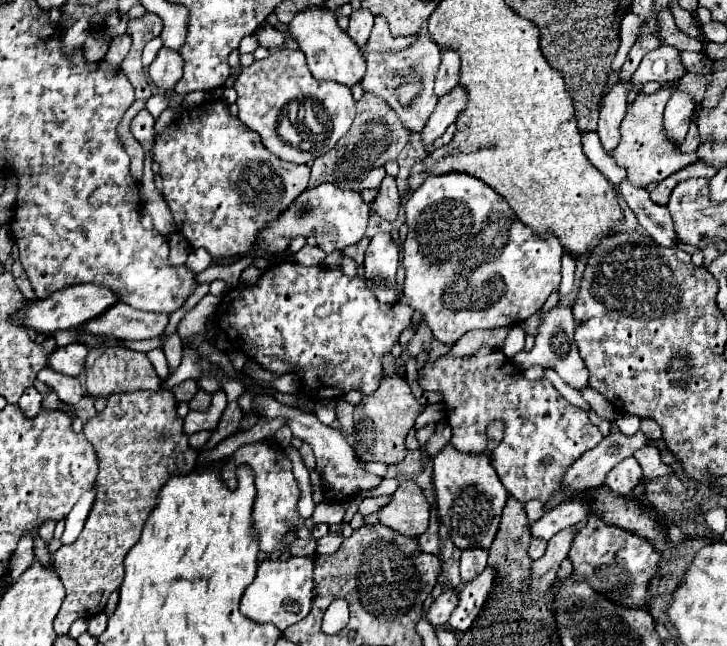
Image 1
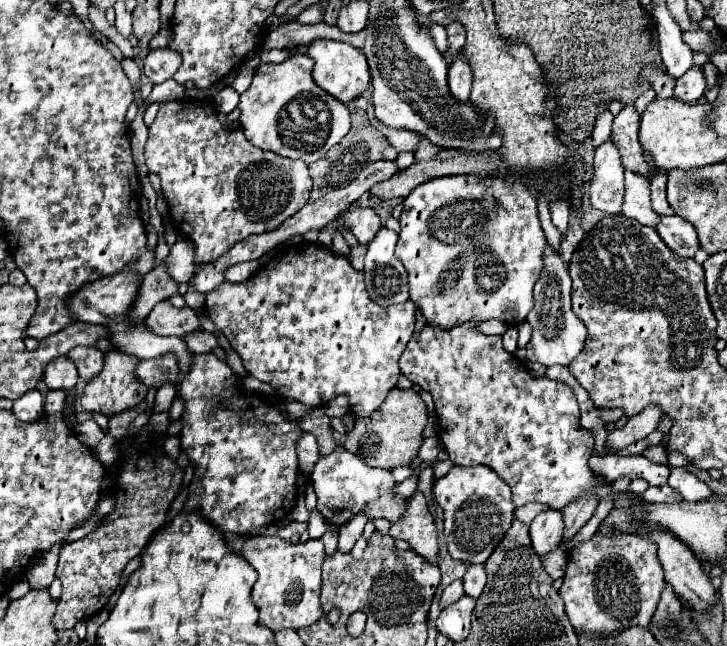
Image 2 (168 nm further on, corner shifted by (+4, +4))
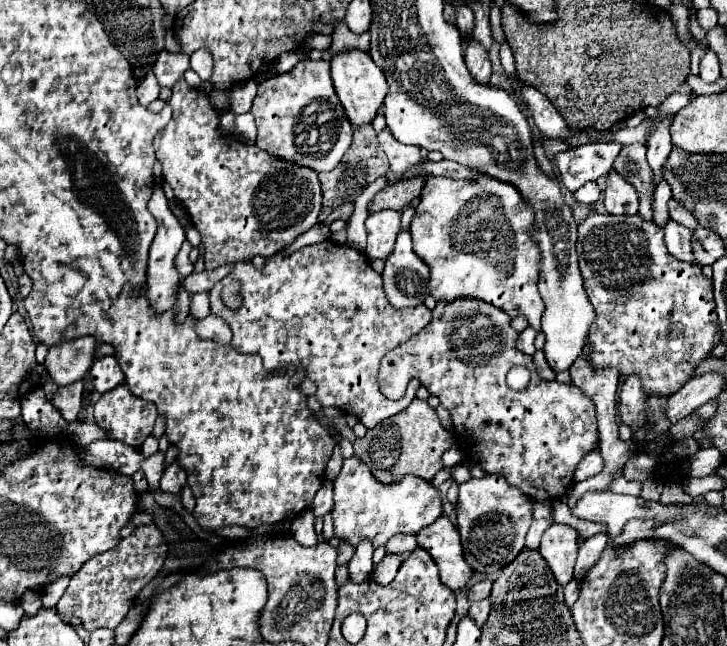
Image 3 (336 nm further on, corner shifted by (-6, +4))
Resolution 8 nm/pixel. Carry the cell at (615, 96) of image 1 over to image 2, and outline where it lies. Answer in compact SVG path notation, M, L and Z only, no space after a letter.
M607 141L599 149L595 149L589 201L599 211L619 215L623 207L623 195L625 195L625 183L623 183L623 167L619 151L613 145L613 141Z

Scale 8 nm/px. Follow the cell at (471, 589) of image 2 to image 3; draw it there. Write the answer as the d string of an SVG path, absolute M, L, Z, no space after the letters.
M489 597L483 599L483 601L477 601L477 603L471 603L471 609L469 609L469 615L479 623L483 625L487 615L489 615L489 609L491 609L491 603L489 603Z

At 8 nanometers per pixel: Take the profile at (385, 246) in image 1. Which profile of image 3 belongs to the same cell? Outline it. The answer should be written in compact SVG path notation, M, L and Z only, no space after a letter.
M409 231L397 235L393 253L385 259L383 289L395 309L415 307L429 295L427 265L413 253Z

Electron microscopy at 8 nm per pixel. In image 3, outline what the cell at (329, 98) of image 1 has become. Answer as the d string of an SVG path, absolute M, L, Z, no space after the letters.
M299 61L289 73L259 83L251 113L257 123L257 145L273 157L293 161L315 171L331 171L339 165L353 141L353 125L335 95L329 61Z

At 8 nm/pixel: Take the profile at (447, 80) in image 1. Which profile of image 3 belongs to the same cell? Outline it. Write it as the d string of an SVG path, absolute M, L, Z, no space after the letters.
M457 5L457 27L461 31L461 35L467 35L471 37L471 31L473 31L473 11L465 5Z

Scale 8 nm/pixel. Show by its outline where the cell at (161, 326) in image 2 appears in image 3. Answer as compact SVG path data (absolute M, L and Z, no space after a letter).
M209 315L205 319L197 319L195 331L201 339L211 339L219 345L231 343L231 329L227 327L227 323L223 323L223 319L219 319L215 315Z

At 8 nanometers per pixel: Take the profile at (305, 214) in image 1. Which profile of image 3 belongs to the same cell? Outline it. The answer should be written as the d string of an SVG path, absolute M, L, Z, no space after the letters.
M385 209L369 213L365 221L367 246L365 254L369 259L385 259L395 245L395 237L401 231L399 225L401 213Z

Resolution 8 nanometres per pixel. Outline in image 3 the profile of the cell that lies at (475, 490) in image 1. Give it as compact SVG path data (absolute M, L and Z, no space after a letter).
M485 475L481 479L471 477L469 481L459 485L459 503L457 503L457 529L461 535L461 545L463 545L463 555L465 561L471 565L471 569L481 571L481 573L495 573L501 567L505 567L519 551L525 547L525 533L531 525L531 511L533 503L523 495L521 491L515 491L501 475Z

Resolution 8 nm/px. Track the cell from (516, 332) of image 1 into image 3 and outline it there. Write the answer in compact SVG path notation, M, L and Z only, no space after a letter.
M527 327L525 331L521 331L519 339L517 339L517 349L527 353L527 355L533 355L535 353L535 345L533 345L535 335L537 335L537 331L533 327Z

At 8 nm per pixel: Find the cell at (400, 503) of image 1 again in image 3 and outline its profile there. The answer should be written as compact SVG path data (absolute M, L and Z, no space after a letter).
M441 515L429 527L421 529L415 537L417 537L417 545L429 551L429 555L433 557L435 565L439 567L441 581L445 585L457 591L469 581L471 567L463 557L459 533L445 515Z

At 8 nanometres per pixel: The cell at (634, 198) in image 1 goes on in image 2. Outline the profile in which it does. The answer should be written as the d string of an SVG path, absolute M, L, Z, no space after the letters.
M669 215L669 217L661 217L659 225L657 225L657 233L661 235L661 239L665 241L665 245L681 257L695 257L697 249L699 249L699 239L697 239L697 231L695 227L681 219L679 215Z

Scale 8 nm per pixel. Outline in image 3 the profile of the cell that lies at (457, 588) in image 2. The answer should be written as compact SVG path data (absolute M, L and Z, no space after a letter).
M483 579L483 581L475 583L475 585L469 589L467 601L473 603L473 601L481 601L481 599L485 599L485 597L491 593L491 585L493 585L493 583L491 583L489 579Z

